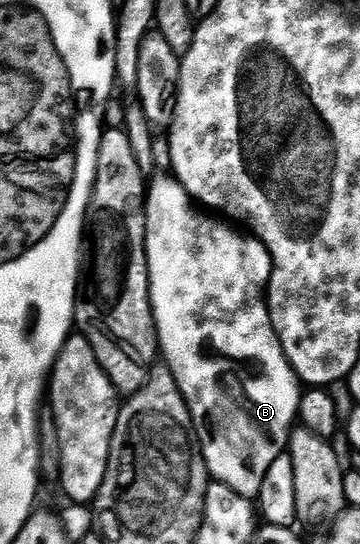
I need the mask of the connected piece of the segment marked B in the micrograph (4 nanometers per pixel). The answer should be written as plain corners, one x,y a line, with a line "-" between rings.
158,173
153,176
155,179
149,184
146,201
150,304
156,308
154,320
160,328
160,347
163,352
172,350
175,339
182,352
175,357
173,366
198,367
195,371
180,371
179,368
174,371
174,380
191,400
206,403
209,399
222,398
222,423
212,424
210,435
198,436
211,480
228,485
228,489
241,495
257,497
272,461
287,450
304,390
270,320
268,288
274,262
261,239
221,223
226,222
221,218
213,219
188,194
185,186
170,175

